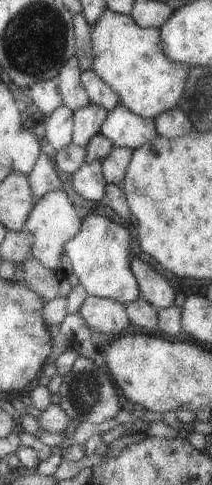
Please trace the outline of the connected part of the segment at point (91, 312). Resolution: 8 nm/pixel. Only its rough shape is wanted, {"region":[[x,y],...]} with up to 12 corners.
{"region":[[88,295],[78,313],[116,338],[130,324],[120,301]]}

